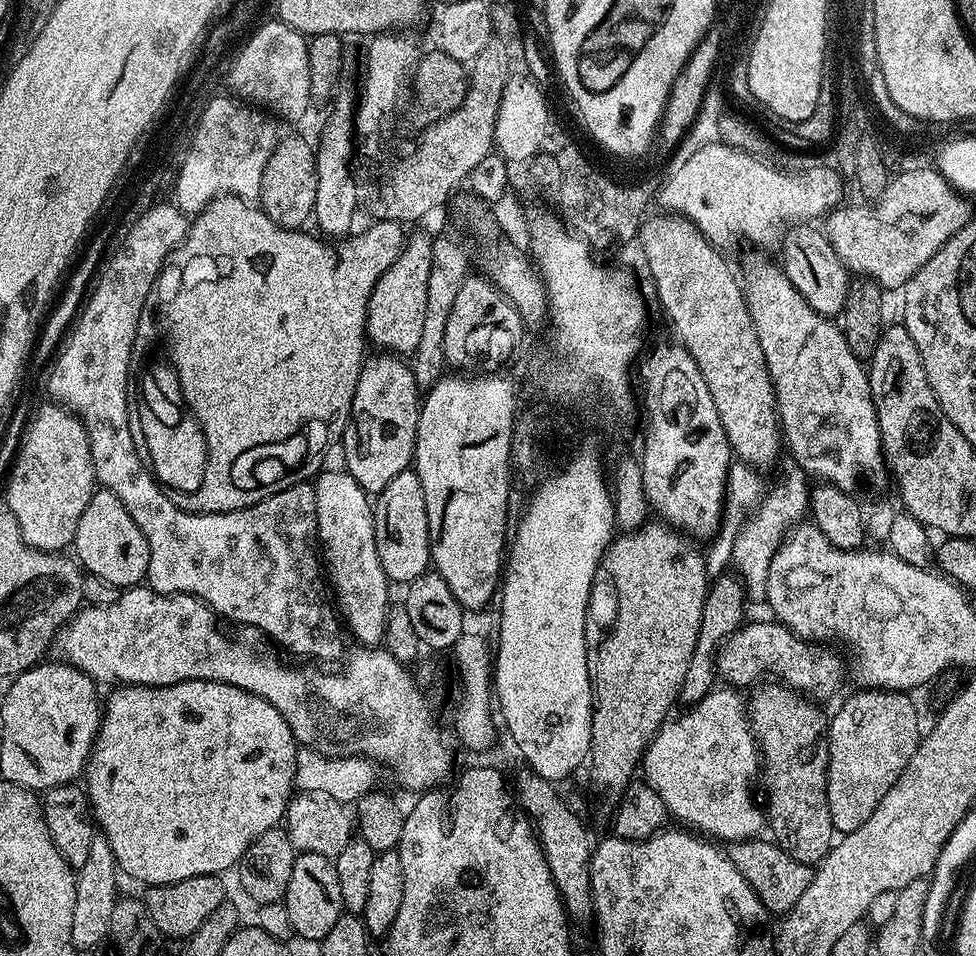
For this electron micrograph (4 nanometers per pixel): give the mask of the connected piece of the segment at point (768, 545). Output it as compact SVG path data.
M785 457L782 461L784 478L776 488L776 498L765 497L759 506L742 523L733 546L731 565L741 580L745 595L752 601L765 596L770 586L769 570L778 546L787 535L789 526L809 513L810 486L808 475L795 459Z

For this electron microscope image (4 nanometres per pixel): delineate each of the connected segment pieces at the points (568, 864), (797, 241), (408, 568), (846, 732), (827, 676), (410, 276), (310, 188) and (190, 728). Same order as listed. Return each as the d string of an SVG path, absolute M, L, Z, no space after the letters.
M521 767L521 772L514 780L514 795L524 815L532 821L536 839L540 841L540 849L544 852L546 862L550 866L550 874L556 883L556 889L566 901L567 911L571 919L593 919L592 883L590 882L590 866L592 865L592 849L594 839L588 828L568 809L568 804L556 793L557 785L551 780L542 778L531 768Z
M800 226L795 230L785 231L778 251L779 263L786 278L790 278L790 282L798 290L798 294L802 294L802 298L806 298L806 302L810 302L810 306L818 314L829 318L839 317L848 297L850 273L834 254L834 248L830 246L827 235L819 227Z
M414 470L398 474L393 478L374 500L374 542L378 546L378 562L382 562L382 570L388 575L393 585L407 586L414 578L418 578L423 572L429 571L432 559L432 547L430 546L430 526L426 518L426 498L422 494L422 482Z
M865 688L853 693L826 724L828 805L832 827L840 834L858 830L878 810L878 802L898 782L922 739L920 716L909 693L888 692L884 688Z
M769 620L761 624L745 623L716 649L717 677L732 686L771 678L813 701L830 699L839 690L840 683L846 680L846 664L840 661L839 654L832 649L835 647L824 642L802 640L786 625Z
M420 232L407 237L402 254L378 278L368 303L368 327L366 336L377 344L377 349L388 354L412 354L422 335L422 322L425 321L427 282L430 277L433 237Z
M288 136L277 143L275 150L270 154L270 162L266 162L264 177L260 183L259 207L278 226L283 228L303 229L304 224L313 219L314 198L316 197L316 154L311 143L307 144L300 136Z
M183 680L170 686L151 688L141 684L116 686L102 704L100 732L96 735L96 744L92 748L92 757L84 769L83 779L88 780L86 791L88 802L92 805L92 814L99 831L107 838L114 850L116 867L121 873L141 880L144 886L154 884L173 884L195 876L215 876L224 874L227 868L235 869L244 851L266 830L277 827L285 819L288 802L294 795L296 782L296 754L298 745L292 737L286 718L253 692L242 690L238 686L223 684L217 680Z

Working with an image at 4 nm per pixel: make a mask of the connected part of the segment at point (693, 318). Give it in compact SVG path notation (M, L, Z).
M659 214L645 217L637 232L637 243L642 260L645 260L655 281L656 294L661 306L678 332L679 341L694 358L696 368L706 382L719 420L726 431L733 455L743 463L755 467L770 465L779 459L782 450L782 433L779 416L776 414L776 396L773 394L772 379L766 366L765 354L758 343L757 332L750 318L748 304L739 279L736 278L715 245L709 243L693 223L683 216Z

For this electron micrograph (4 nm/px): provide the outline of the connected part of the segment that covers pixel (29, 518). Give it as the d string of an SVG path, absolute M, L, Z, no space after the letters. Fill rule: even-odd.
M47 403L27 421L19 451L10 464L12 473L4 496L25 542L43 552L63 553L76 537L78 518L97 487L96 471L84 423L62 405Z

